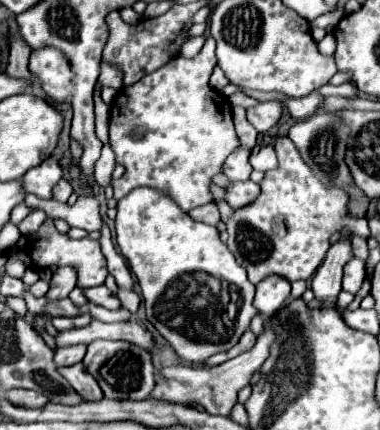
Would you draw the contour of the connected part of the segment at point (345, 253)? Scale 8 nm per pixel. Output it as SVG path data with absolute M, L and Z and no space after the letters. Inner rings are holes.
M345 233L345 237L347 239L331 245L323 265L317 269L317 273L311 281L311 291L315 293L315 299L321 301L323 309L335 309L337 307L337 295L341 293L343 267L353 257L351 241L349 241L351 235Z

